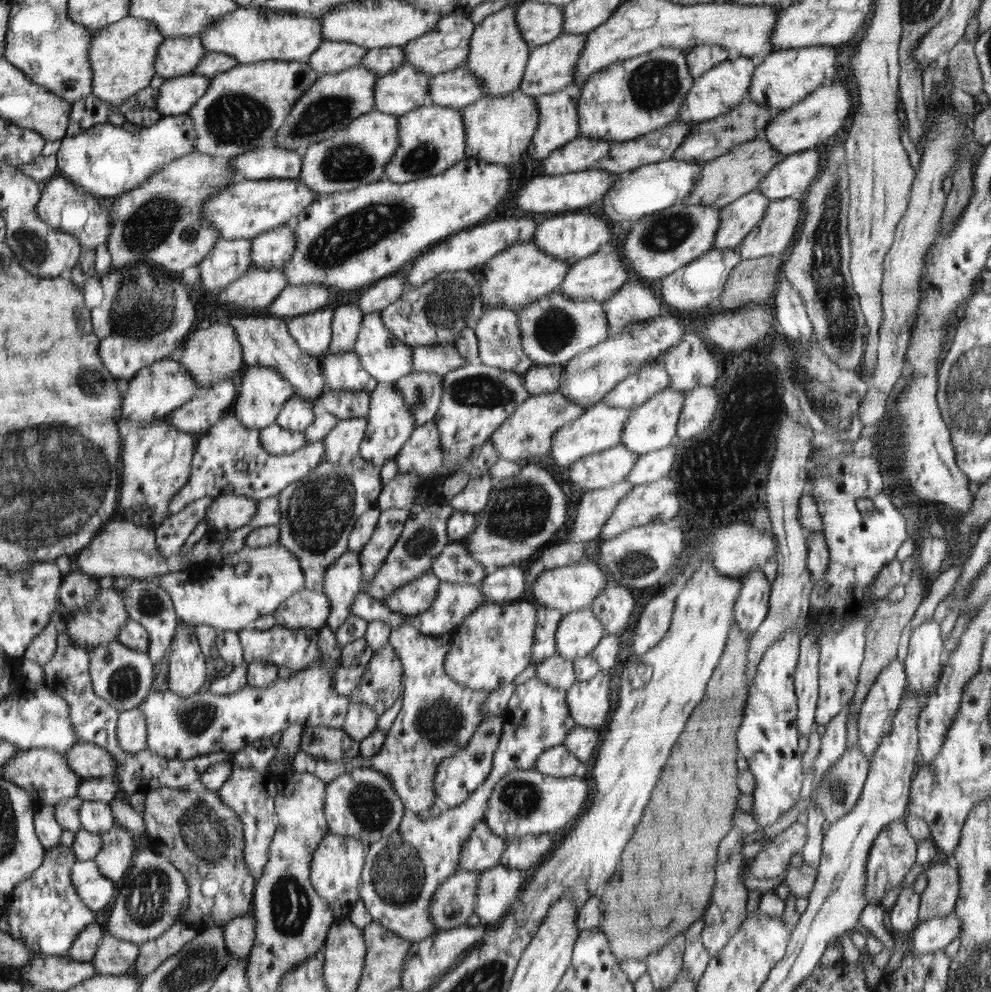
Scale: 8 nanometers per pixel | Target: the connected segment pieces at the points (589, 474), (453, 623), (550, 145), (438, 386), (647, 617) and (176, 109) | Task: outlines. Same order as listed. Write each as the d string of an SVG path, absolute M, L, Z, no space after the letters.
M622 444L594 452L568 467L569 479L588 491L610 487L626 480L638 456Z
M440 581L434 602L428 610L407 617L407 623L423 635L441 637L462 624L467 616L487 602L482 596L480 586Z
M570 85L552 94L542 94L535 97L538 105L538 127L526 154L532 158L543 160L548 158L555 150L562 148L568 142L580 136L578 128L578 101L581 87Z
M412 371L396 381L394 387L402 393L406 406L412 411L415 418L415 428L434 420L442 400L443 377L434 373Z
M664 594L654 595L642 613L632 636L632 648L640 656L648 650L658 646L665 637L671 625L671 616L674 613L674 601L667 600Z
M192 72L172 79L165 79L157 91L158 100L155 108L162 117L187 114L200 100L210 84L211 78Z

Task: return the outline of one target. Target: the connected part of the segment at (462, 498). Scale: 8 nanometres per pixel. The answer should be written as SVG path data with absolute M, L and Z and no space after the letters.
M480 476L470 480L459 494L456 494L449 505L454 512L473 513L476 514L484 510L490 492L492 491L491 476Z

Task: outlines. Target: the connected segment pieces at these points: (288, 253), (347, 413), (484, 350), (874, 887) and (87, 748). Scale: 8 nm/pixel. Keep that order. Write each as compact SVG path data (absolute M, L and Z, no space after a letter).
M280 225L251 239L250 260L252 267L276 267L282 269L284 263L297 252L297 236L290 225Z
M326 386L319 396L321 411L337 416L339 420L366 417L370 408L370 394L366 391L336 390Z
M485 308L482 318L473 328L479 344L478 362L502 370L524 374L535 362L525 353L519 329L519 316L515 310Z
M896 819L880 831L869 850L866 863L865 895L868 902L880 902L887 892L900 885L915 864L918 841L903 819Z
M78 743L64 752L68 764L82 779L115 775L117 762L106 749L91 743Z

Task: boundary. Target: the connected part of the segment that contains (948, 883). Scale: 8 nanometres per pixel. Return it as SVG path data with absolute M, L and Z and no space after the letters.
M939 861L928 867L925 873L928 882L925 890L919 894L919 921L955 912L960 888L956 865Z

